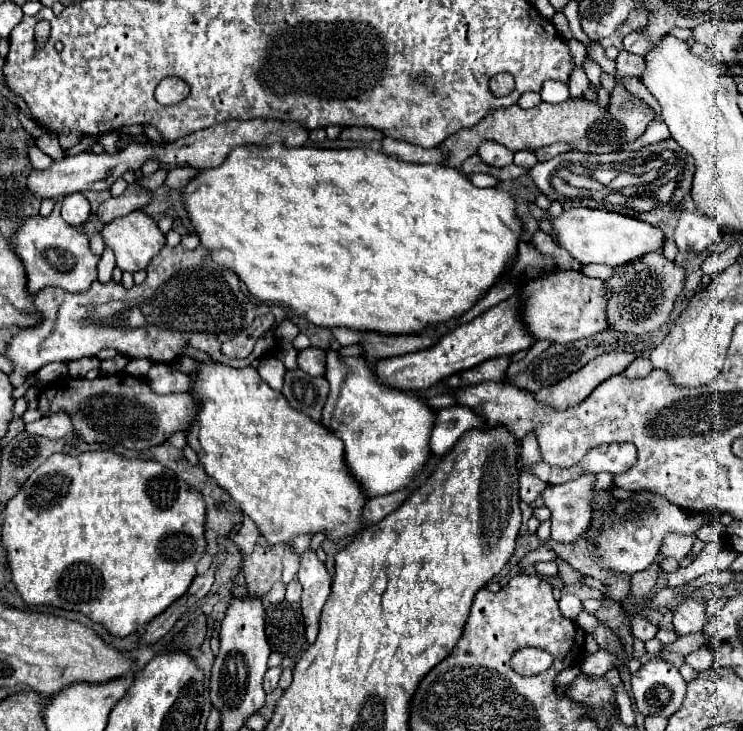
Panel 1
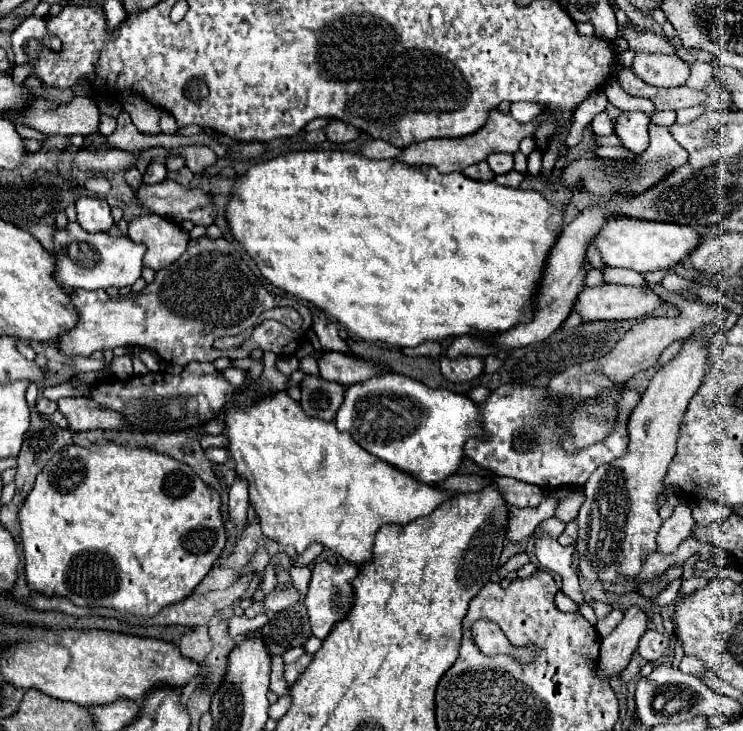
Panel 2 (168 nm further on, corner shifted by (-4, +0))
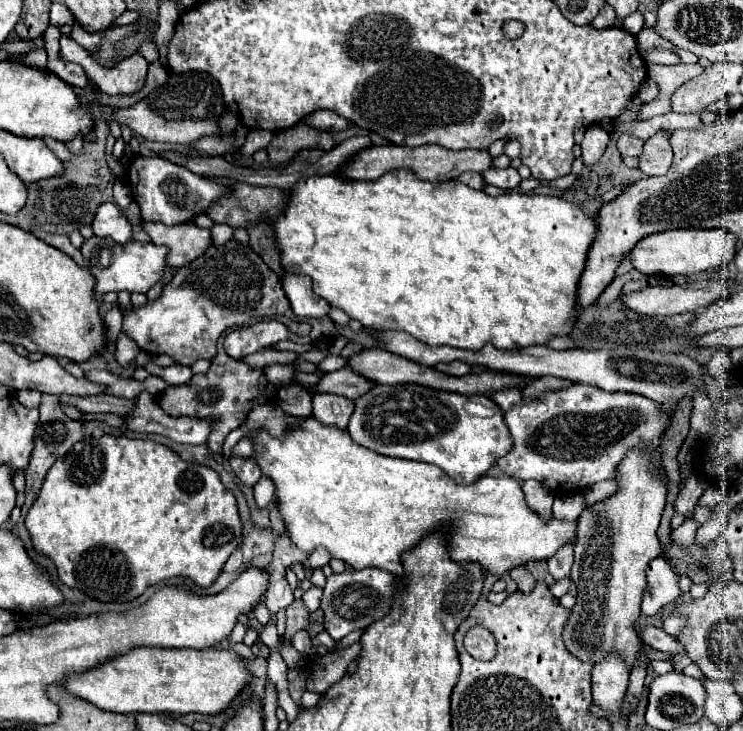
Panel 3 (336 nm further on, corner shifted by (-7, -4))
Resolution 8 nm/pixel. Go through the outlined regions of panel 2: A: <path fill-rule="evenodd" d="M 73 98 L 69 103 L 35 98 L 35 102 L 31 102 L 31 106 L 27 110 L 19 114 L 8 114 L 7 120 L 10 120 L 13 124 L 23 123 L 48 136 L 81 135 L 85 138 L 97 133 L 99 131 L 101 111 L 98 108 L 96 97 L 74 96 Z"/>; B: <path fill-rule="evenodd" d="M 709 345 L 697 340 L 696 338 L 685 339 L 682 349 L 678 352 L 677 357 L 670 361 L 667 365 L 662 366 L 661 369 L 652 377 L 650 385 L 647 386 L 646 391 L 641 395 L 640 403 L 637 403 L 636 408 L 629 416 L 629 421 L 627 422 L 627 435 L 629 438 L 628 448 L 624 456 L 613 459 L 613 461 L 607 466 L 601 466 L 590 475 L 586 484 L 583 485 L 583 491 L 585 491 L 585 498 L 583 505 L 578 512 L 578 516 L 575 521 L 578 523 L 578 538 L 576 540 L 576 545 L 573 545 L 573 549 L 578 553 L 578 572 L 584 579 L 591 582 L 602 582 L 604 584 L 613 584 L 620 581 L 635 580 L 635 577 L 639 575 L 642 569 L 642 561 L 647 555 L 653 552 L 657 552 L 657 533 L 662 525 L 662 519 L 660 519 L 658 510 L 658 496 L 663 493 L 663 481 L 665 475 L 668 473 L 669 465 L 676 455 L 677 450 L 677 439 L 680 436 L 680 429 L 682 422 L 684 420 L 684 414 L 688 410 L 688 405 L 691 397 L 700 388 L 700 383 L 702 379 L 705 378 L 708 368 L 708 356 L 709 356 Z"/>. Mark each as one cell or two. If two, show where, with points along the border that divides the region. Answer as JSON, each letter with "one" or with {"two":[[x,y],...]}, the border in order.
{"A":"one","B":"one"}

